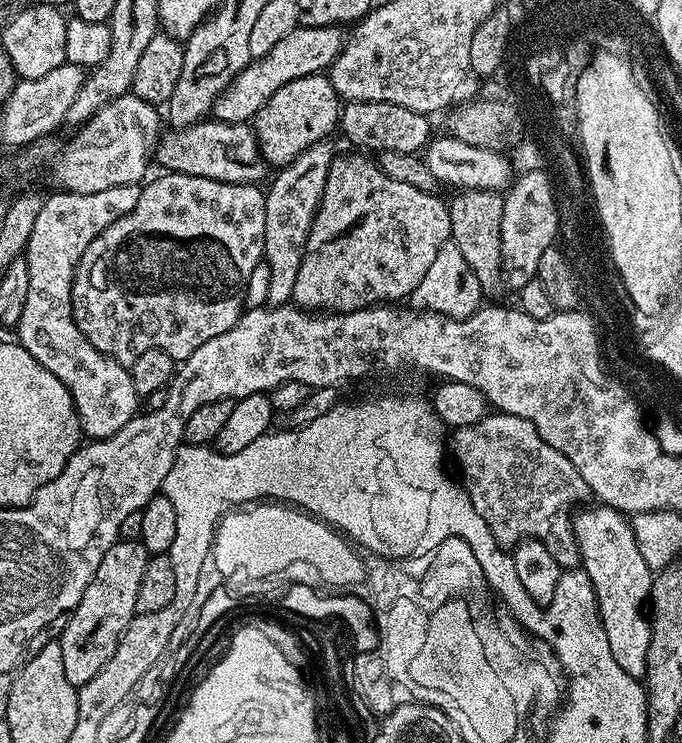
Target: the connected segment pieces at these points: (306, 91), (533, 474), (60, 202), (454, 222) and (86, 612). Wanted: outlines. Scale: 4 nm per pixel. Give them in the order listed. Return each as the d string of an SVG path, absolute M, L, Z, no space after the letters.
M317 74L306 78L294 78L294 82L286 82L286 86L282 86L282 90L278 90L278 94L274 94L274 98L270 98L270 102L266 102L266 106L262 106L262 110L258 110L258 114L254 117L256 140L260 143L261 156L269 165L283 166L294 162L294 158L298 158L302 150L314 146L319 140L329 139L333 135L331 132L337 131L341 107L340 95L334 90L327 75Z
M499 410L483 416L478 422L455 429L450 436L450 456L456 459L458 467L464 471L462 487L468 493L474 510L482 514L486 526L494 538L506 550L512 550L522 540L536 539L543 542L562 569L572 570L580 564L580 547L572 529L574 509L579 500L589 499L590 493L582 474L550 442L538 434L536 427L526 418L511 416Z
M127 184L126 186L110 186L110 190L98 190L98 194L74 194L63 190L53 191L53 196L49 195L42 206L42 214L38 214L38 222L34 222L34 230L28 239L26 249L26 259L28 261L28 269L30 270L30 295L26 298L26 310L22 310L22 318L16 324L14 329L15 339L21 346L35 358L42 366L46 366L46 370L50 370L50 374L54 374L54 378L58 378L67 386L72 395L72 401L76 407L76 413L80 415L80 430L85 437L92 440L104 440L110 434L114 434L118 430L122 430L122 426L126 426L126 422L130 422L133 416L138 412L138 397L134 386L132 385L132 373L125 365L119 364L112 356L102 354L94 346L90 346L90 342L86 338L86 334L82 334L82 330L78 330L78 326L72 317L72 279L76 273L76 263L82 258L82 254L86 254L86 250L90 246L90 242L94 242L94 238L98 238L98 234L102 234L102 230L106 230L106 226L110 226L114 222L118 222L118 218L122 218L126 214L130 214L130 210L134 210L134 206L138 206L138 194L140 193L140 184Z
M470 188L455 193L456 197L448 204L450 214L451 243L462 250L462 258L474 270L474 278L478 278L481 293L485 297L496 296L500 287L505 287L504 264L500 255L502 250L502 214L504 196L499 191L491 192L481 188Z
M117 540L110 550L106 550L106 558L102 558L98 570L94 570L94 578L90 578L90 586L86 586L86 594L82 594L82 602L78 602L75 610L64 620L64 631L58 636L62 646L62 666L66 670L66 679L78 690L90 682L90 678L94 678L94 674L98 674L106 662L110 662L110 654L118 650L118 642L126 626L137 615L138 586L142 584L142 574L146 572L149 559L146 546L139 540Z

